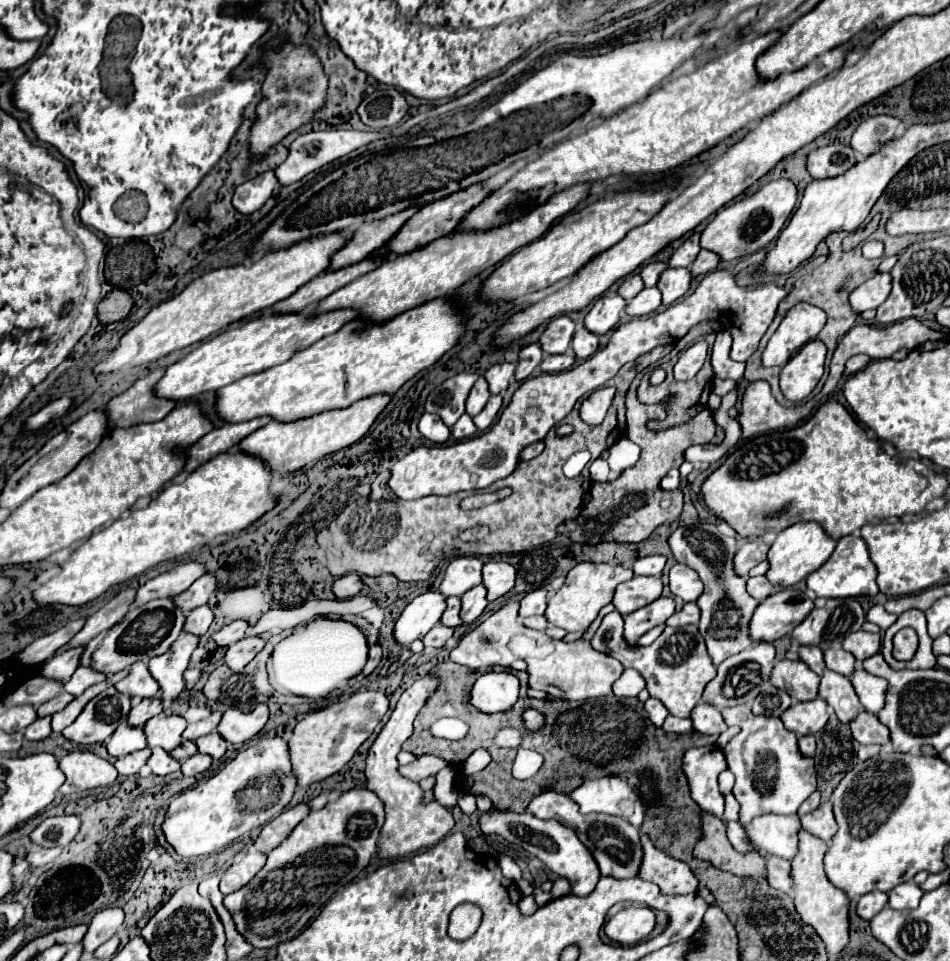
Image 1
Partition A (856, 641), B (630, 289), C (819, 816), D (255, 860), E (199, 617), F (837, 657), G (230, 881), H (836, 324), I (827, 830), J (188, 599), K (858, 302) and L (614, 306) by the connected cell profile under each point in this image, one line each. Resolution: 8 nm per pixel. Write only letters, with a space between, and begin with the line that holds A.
A
B
C I
D G
E
F
H
J
K
L

